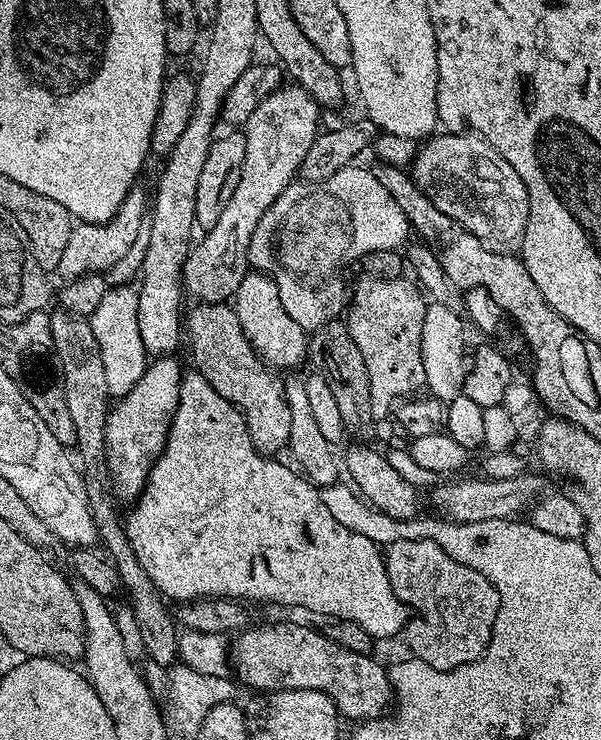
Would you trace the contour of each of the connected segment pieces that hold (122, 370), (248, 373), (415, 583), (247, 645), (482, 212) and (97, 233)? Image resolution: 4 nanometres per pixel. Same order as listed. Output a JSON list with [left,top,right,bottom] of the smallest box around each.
[[90,284,150,397],[186,302,290,454],[386,540,500,672],[230,624,394,722],[410,131,528,254],[58,186,150,281]]

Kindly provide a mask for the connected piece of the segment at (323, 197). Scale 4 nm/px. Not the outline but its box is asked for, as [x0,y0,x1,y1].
[248,166,410,330]

